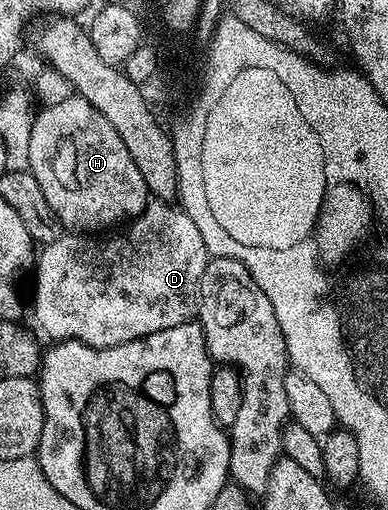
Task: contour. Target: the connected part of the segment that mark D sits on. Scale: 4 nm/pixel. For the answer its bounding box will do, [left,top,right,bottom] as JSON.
[33,200,209,348]

